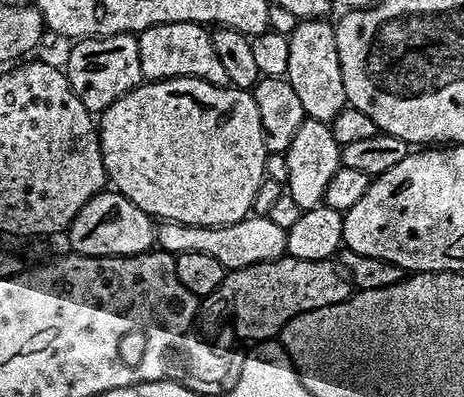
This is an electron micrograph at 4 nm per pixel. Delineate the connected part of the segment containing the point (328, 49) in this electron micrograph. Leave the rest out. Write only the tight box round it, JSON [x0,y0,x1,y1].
[285,19,346,122]

